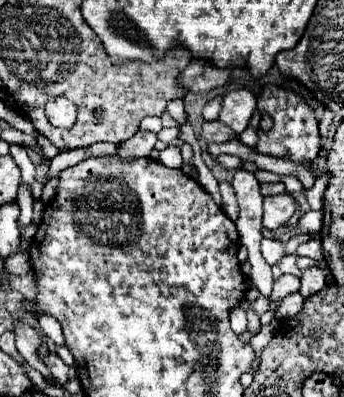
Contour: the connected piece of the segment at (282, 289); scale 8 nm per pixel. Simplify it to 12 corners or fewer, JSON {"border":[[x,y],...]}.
{"border":[[280,276],[274,282],[272,302],[300,290],[300,278]]}

